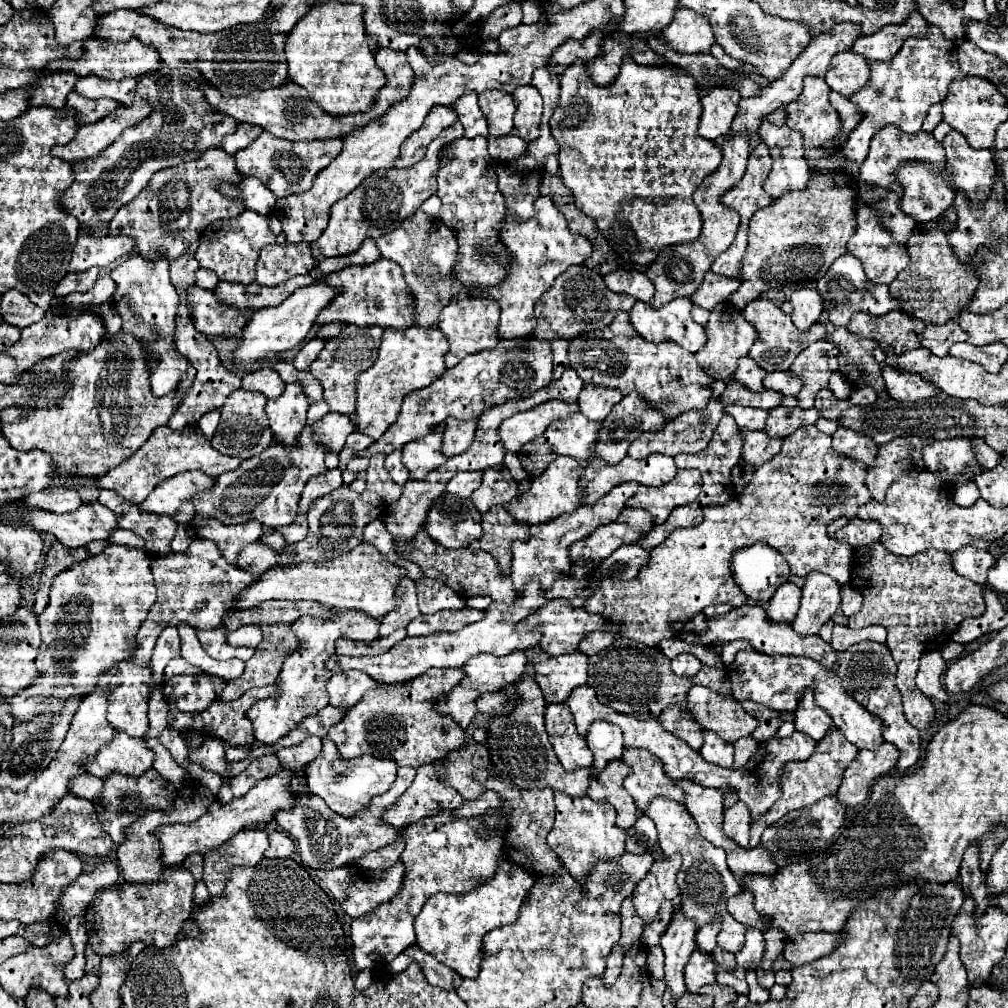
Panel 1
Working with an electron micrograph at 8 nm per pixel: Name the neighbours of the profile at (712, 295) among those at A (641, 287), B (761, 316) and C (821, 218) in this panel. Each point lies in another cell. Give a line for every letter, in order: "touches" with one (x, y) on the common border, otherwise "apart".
A: apart
B: apart
C: touches (736, 288)

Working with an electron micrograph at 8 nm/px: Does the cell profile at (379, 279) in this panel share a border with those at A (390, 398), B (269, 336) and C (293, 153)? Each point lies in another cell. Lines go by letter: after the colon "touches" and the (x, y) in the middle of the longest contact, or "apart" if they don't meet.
A: touches (400, 329)
B: touches (332, 300)
C: apart

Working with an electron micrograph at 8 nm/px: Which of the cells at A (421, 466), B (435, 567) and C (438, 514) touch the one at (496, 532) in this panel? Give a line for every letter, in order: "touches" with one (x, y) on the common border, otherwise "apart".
A: apart
B: touches (495, 560)
C: touches (482, 531)

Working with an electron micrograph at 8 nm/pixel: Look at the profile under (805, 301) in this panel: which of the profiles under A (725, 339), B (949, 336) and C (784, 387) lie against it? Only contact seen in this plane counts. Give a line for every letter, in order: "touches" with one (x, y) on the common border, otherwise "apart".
A: apart
B: apart
C: apart

